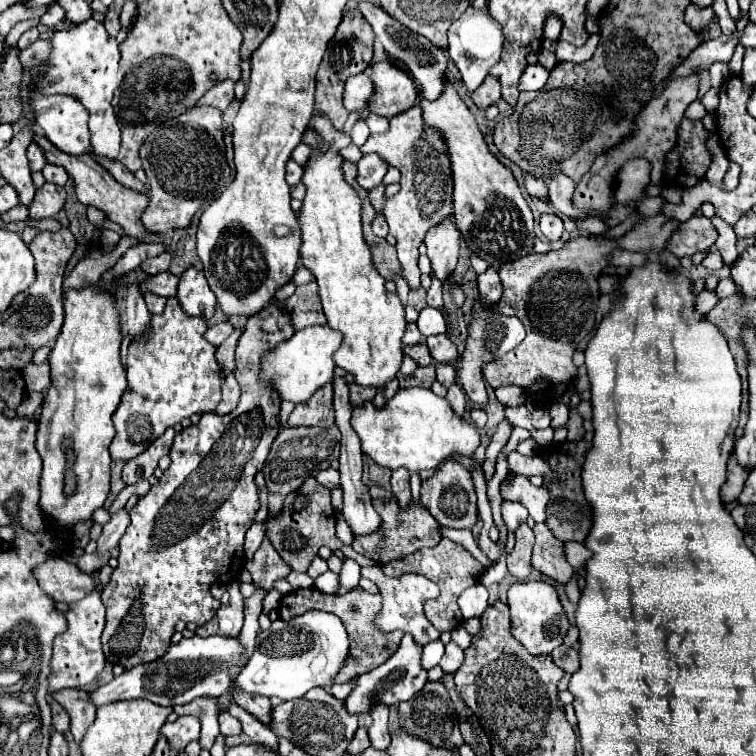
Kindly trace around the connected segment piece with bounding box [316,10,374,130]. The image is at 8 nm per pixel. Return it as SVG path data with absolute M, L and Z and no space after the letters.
M352 10L352 12L344 14L344 18L342 18L342 22L338 26L336 36L328 44L328 50L326 50L324 60L322 60L322 68L318 70L316 110L320 110L324 116L332 118L332 124L336 126L336 130L342 130L342 126L344 126L344 122L348 118L348 110L344 110L344 102L342 102L344 82L352 74L360 74L360 72L364 72L370 66L370 60L372 60L372 42L374 42L372 28L360 16L360 12Z

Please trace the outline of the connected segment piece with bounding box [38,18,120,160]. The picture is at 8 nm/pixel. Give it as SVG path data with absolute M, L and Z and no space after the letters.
M88 18L88 22L74 24L68 30L54 32L50 38L52 42L52 54L46 60L50 68L38 82L38 88L42 94L72 94L78 98L84 108L90 112L90 138L92 138L92 154L98 158L116 160L120 150L120 128L118 118L112 110L112 98L114 90L118 88L118 60L120 50L118 42L110 40L110 34L106 32L104 24Z

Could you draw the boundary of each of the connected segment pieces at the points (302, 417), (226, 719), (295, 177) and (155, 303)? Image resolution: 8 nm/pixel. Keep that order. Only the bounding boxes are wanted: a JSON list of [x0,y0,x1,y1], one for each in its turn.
[[288,384,334,428],[220,712,242,736],[286,160,304,186],[144,294,166,314]]

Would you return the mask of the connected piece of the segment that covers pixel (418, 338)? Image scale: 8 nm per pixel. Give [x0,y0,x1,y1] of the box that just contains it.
[402,324,424,346]

